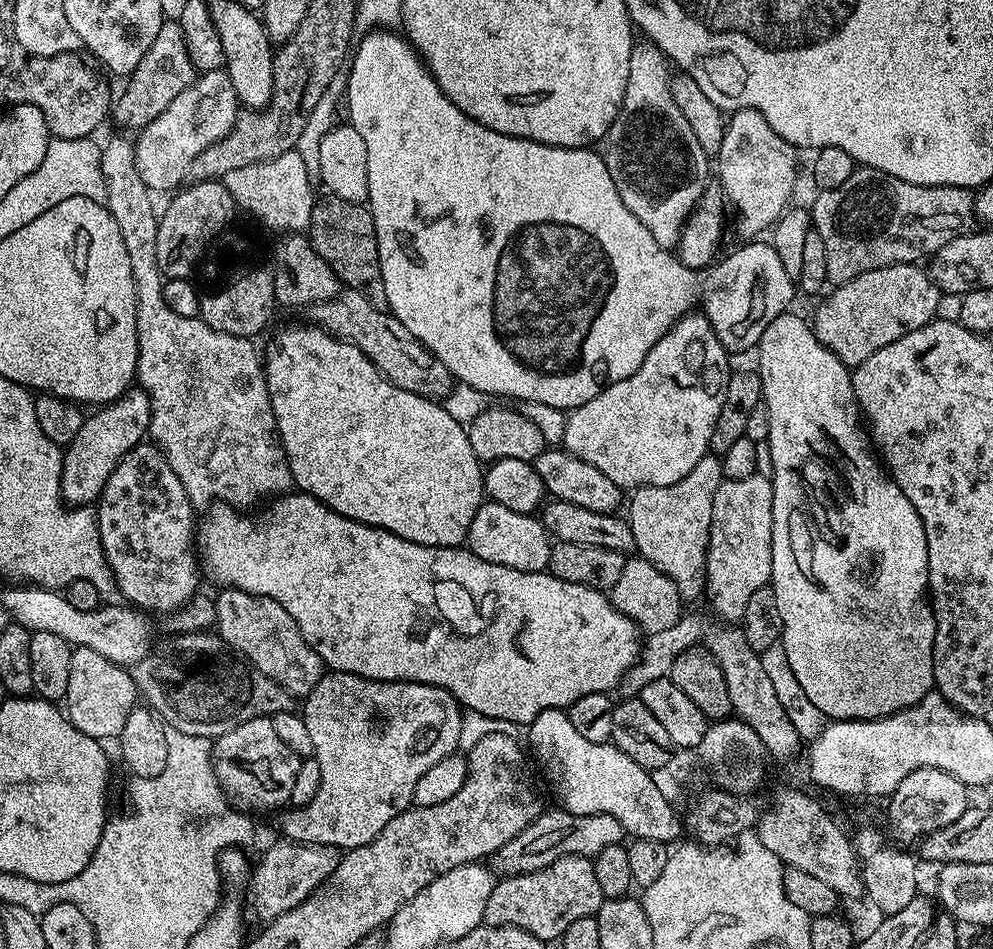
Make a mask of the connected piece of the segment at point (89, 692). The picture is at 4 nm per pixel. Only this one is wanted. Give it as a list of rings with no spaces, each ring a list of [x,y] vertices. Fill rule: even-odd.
[[[73,647],[70,658],[70,682],[62,701],[68,721],[82,734],[101,742],[119,737],[126,718],[130,718],[133,708],[138,704],[138,689],[131,671],[127,667],[102,658],[95,650]]]

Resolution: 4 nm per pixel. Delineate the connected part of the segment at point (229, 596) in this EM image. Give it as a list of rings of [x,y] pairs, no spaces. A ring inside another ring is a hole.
[[[229,588],[221,591],[221,593],[221,596],[217,595],[215,597],[216,623],[214,628],[218,635],[233,650],[239,652],[249,664],[254,665],[258,670],[262,670],[262,674],[266,674],[274,682],[281,684],[292,697],[303,698],[309,696],[314,690],[314,686],[318,686],[320,679],[325,676],[326,665],[320,655],[308,645],[306,638],[302,638],[294,618],[290,618],[290,614],[286,614],[286,610],[282,610],[282,606],[278,606],[278,602],[274,602],[265,596],[246,594],[245,592],[239,592],[236,588]]]

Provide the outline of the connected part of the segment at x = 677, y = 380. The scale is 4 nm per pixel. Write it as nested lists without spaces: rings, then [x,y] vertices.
[[[699,311],[689,312],[654,342],[642,366],[638,366],[630,378],[606,385],[594,398],[590,398],[590,402],[567,413],[562,441],[564,451],[602,470],[602,474],[606,474],[606,478],[622,490],[643,488],[645,484],[670,486],[686,478],[686,474],[690,474],[690,470],[694,470],[694,466],[709,455],[710,434],[714,434],[714,422],[718,422],[730,375],[728,359],[730,353],[722,346],[708,319]]]

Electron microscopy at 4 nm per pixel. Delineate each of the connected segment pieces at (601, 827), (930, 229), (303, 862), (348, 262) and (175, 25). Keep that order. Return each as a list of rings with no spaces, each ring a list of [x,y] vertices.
[[[563,810],[556,812],[541,811],[540,817],[522,834],[510,838],[506,846],[502,846],[490,858],[493,873],[501,877],[521,876],[523,872],[533,872],[539,868],[550,866],[563,856],[587,856],[595,858],[606,846],[614,846],[625,839],[624,827],[618,818],[610,818],[610,814],[570,814]]]
[[[863,166],[842,186],[819,195],[810,204],[812,226],[826,245],[826,274],[833,285],[850,282],[866,270],[923,261],[923,256],[931,257],[948,240],[967,233],[977,219],[976,201],[969,189],[918,186]]]
[[[281,839],[279,843],[270,845],[261,854],[260,861],[257,864],[255,861],[246,885],[251,915],[253,912],[260,922],[267,922],[286,914],[286,910],[298,906],[307,896],[311,896],[321,885],[331,880],[342,855],[341,849],[334,846],[295,844],[286,839]]]
[[[331,194],[325,197],[325,200],[324,197],[317,199],[312,208],[312,222],[306,229],[314,250],[326,258],[330,270],[334,270],[345,289],[362,294],[370,306],[387,309],[386,282],[382,282],[378,238],[371,212],[363,204],[346,202]]]
[[[165,19],[162,30],[158,30],[154,38],[154,46],[146,50],[146,58],[142,58],[131,76],[127,77],[124,93],[117,100],[115,97],[110,108],[111,119],[116,119],[124,128],[139,130],[146,127],[158,118],[158,114],[162,114],[162,110],[166,110],[166,106],[170,106],[170,102],[174,102],[174,98],[178,98],[178,94],[182,94],[182,90],[186,90],[186,86],[192,84],[197,75],[179,19]]]

